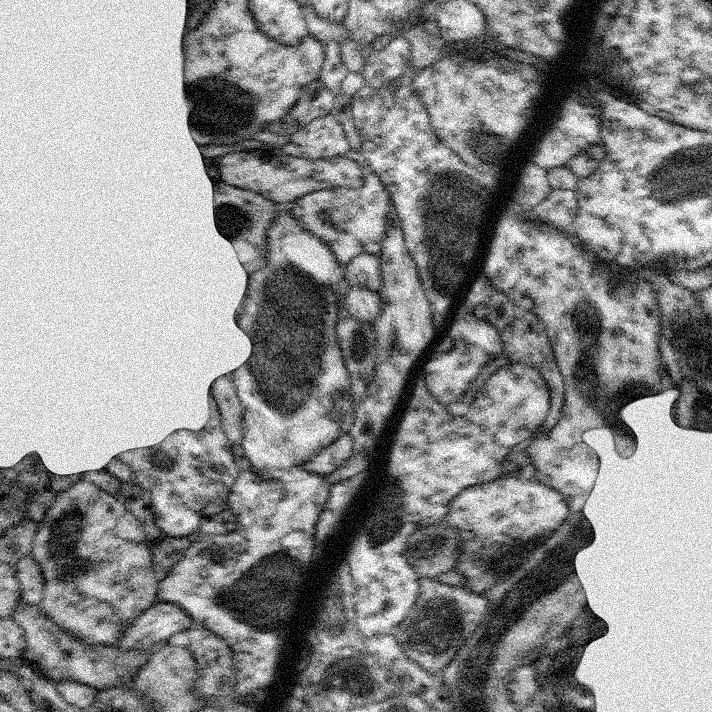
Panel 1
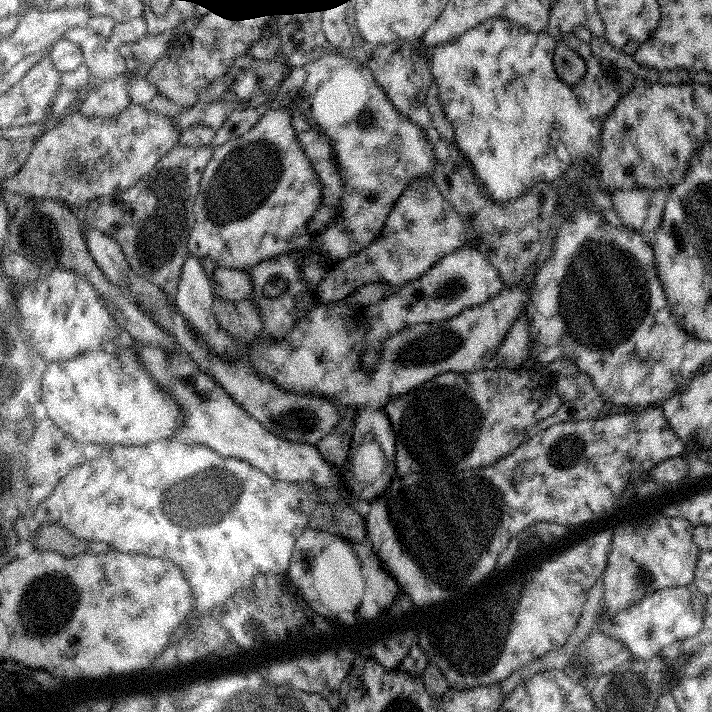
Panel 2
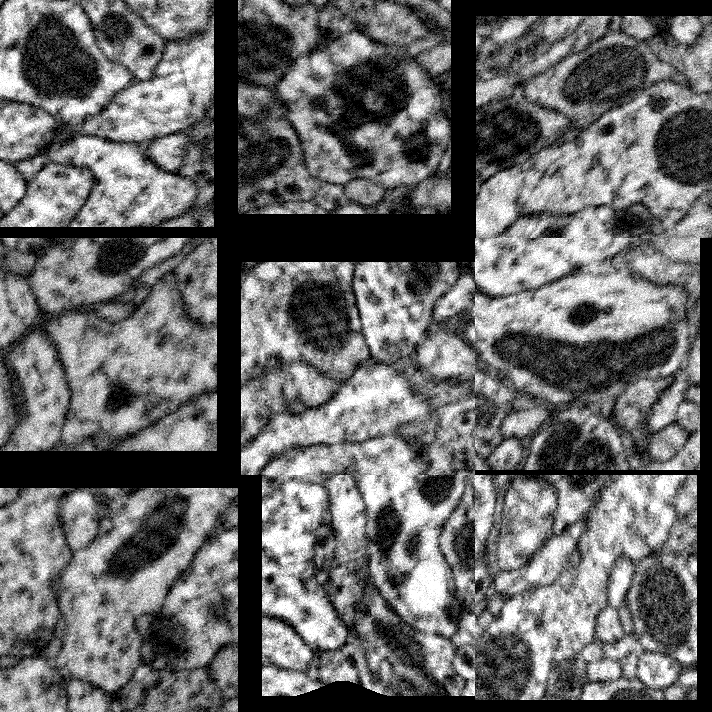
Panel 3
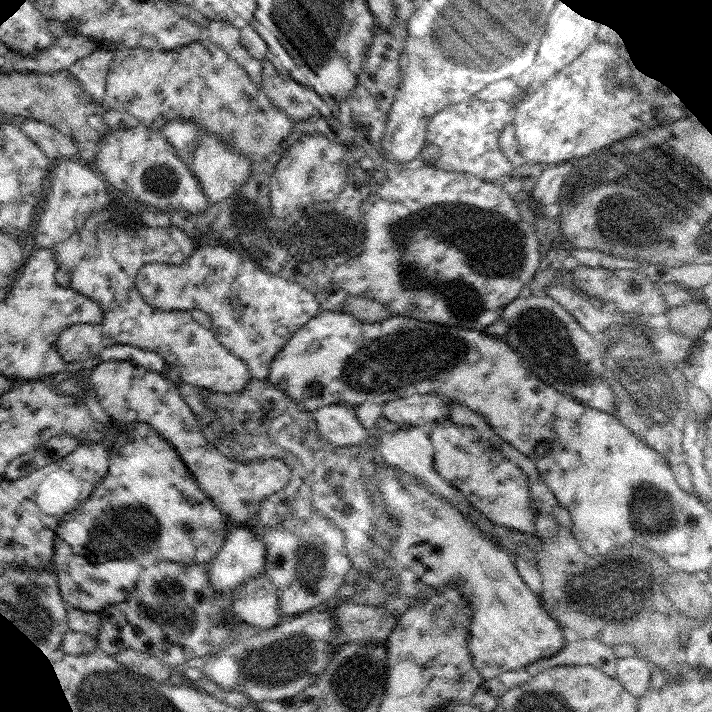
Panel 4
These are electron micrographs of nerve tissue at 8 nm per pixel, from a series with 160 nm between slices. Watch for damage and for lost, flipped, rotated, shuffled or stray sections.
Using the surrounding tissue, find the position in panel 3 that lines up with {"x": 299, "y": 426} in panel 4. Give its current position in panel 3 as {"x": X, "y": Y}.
{"x": 417, "y": 378}

